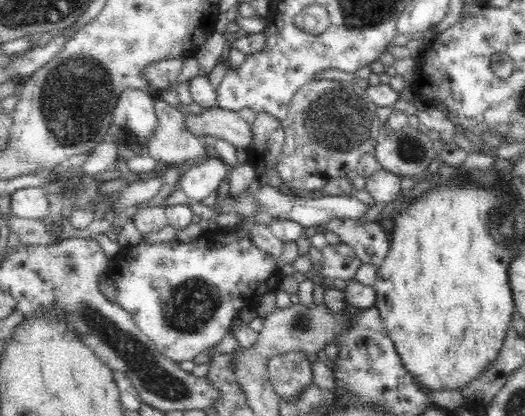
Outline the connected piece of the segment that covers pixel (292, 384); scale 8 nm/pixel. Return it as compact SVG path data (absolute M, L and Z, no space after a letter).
M302 351L271 357L266 371L279 397L294 398L303 388L313 384L310 362Z

